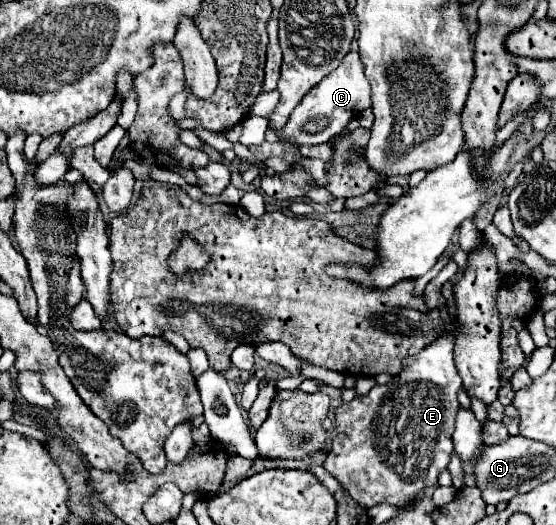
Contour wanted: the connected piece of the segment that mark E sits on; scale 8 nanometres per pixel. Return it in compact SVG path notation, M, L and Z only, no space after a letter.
M449 259L449 263L439 271L431 283L427 283L423 291L423 299L427 309L437 309L445 321L445 331L433 343L423 347L413 357L403 361L403 369L385 385L375 385L367 395L355 397L351 403L343 403L335 411L337 435L333 439L331 451L323 463L323 467L343 485L343 489L365 509L377 503L389 503L395 507L403 507L427 487L435 485L439 473L447 467L449 457L453 453L453 425L459 409L457 391L461 387L461 377L453 363L453 335L451 335L451 319L447 311L447 299L443 299L443 285L457 273L457 263Z

